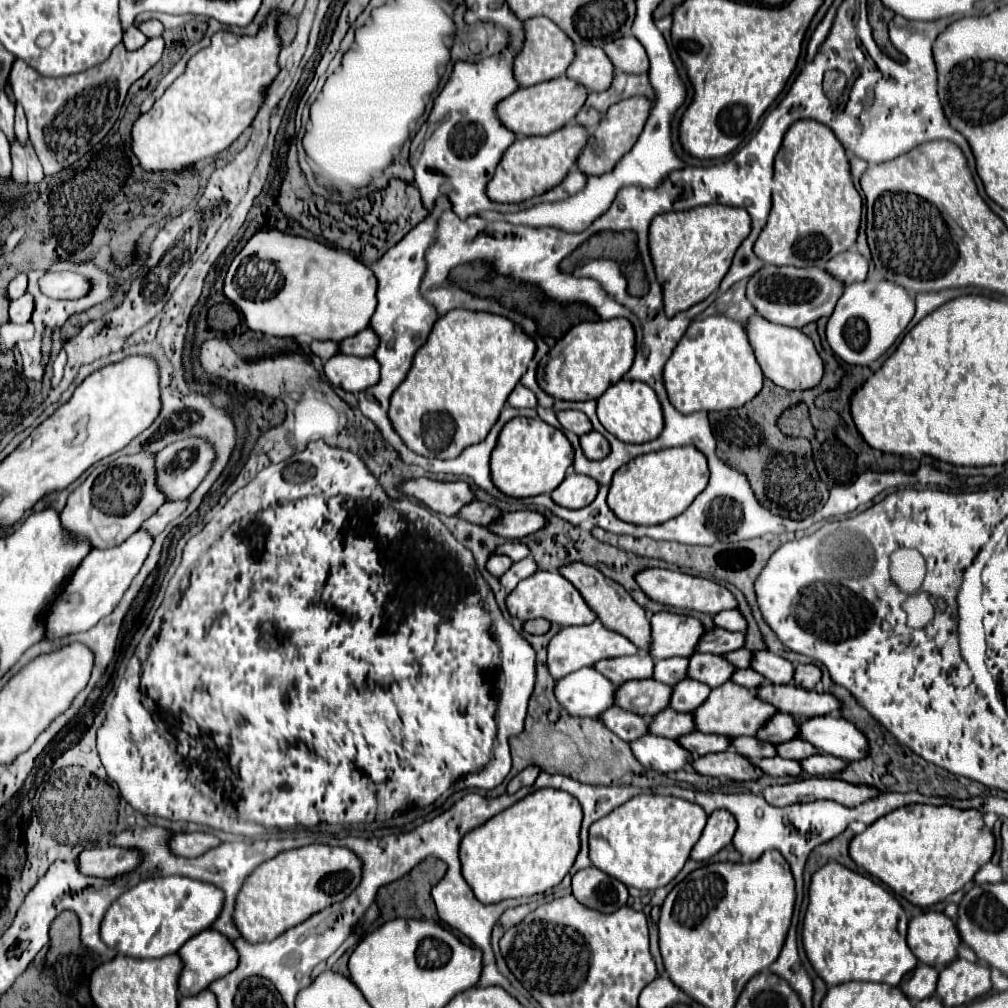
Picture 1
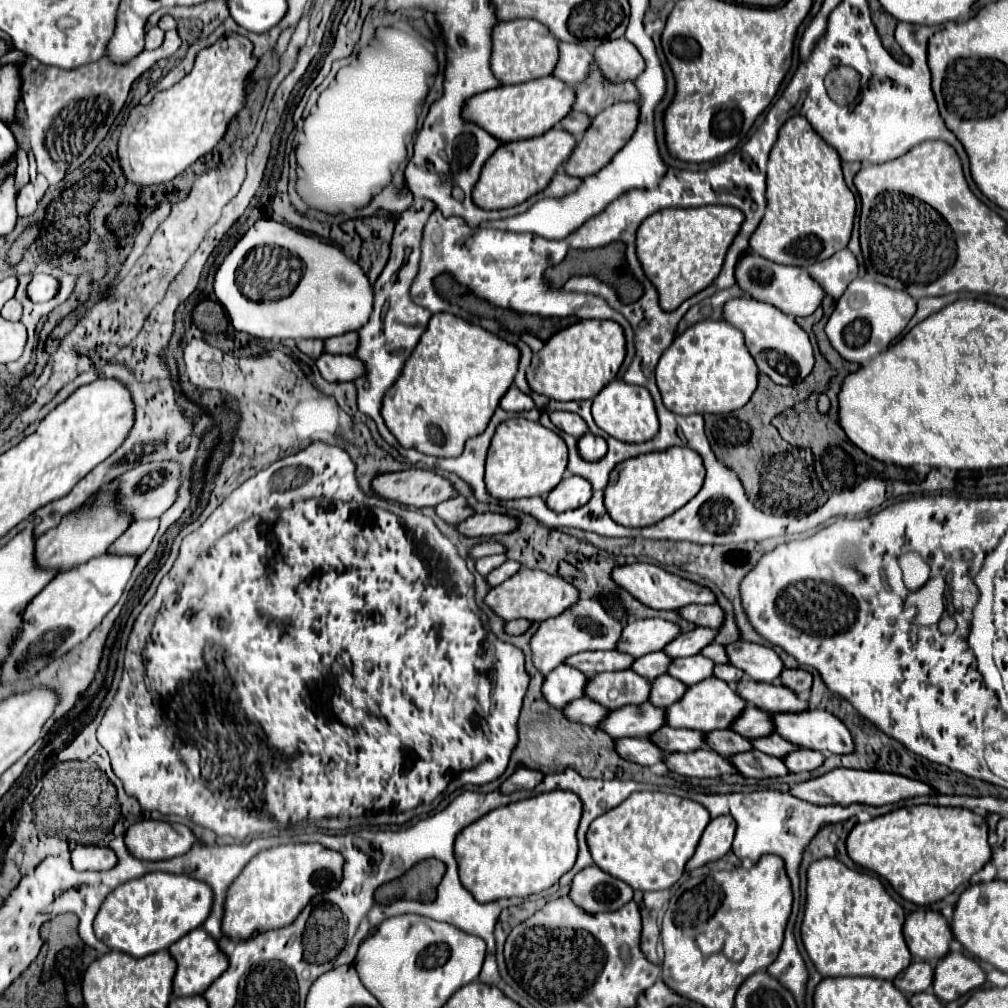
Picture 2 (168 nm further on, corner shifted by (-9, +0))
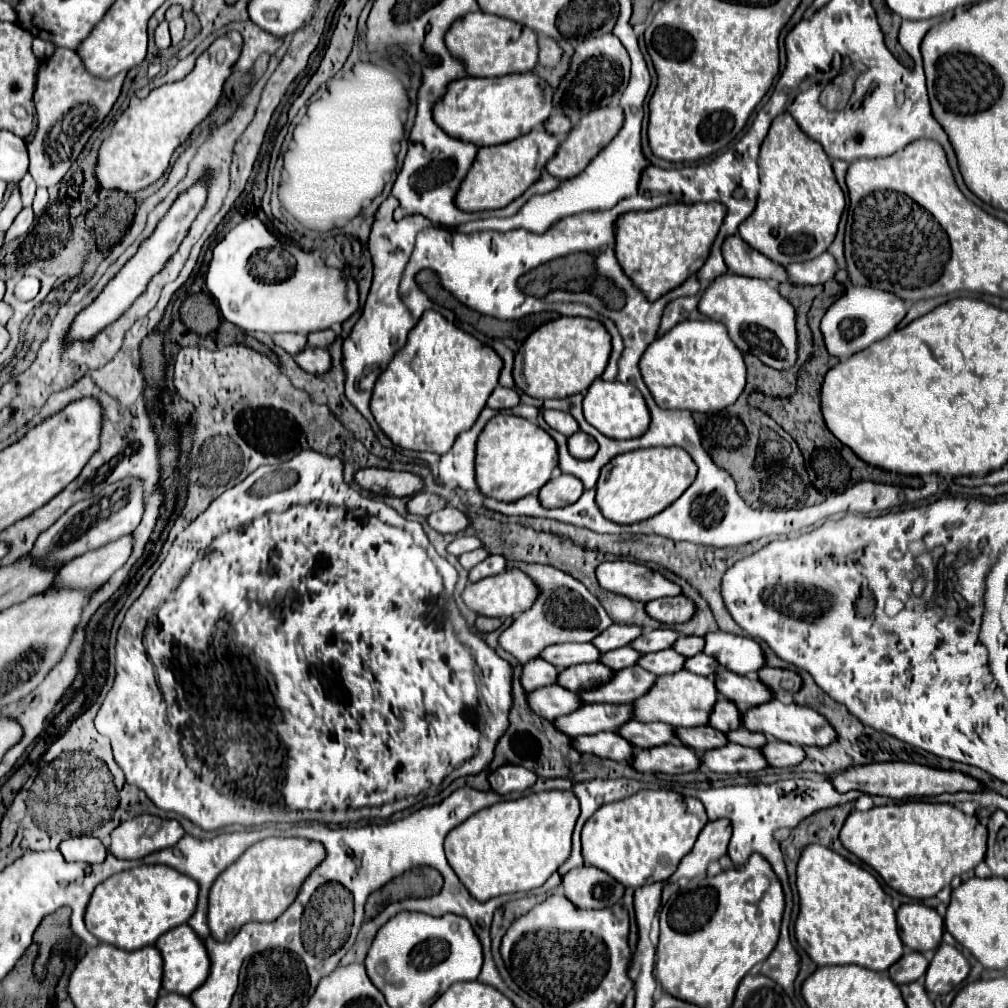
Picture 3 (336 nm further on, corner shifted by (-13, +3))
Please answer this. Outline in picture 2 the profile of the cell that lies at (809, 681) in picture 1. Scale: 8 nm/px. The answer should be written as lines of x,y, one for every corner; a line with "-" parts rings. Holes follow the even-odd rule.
785,669
781,673
781,681
785,687
793,689
795,693
803,693
813,687
813,675
805,669

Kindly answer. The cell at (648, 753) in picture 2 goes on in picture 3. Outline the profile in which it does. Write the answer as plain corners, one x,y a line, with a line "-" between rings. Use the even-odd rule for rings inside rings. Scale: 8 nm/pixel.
599,732
591,736
579,736
579,738
573,738
573,744
575,748
579,748
579,752
591,752
595,756
603,756
619,762
629,762
635,752
625,738
617,736
617,732

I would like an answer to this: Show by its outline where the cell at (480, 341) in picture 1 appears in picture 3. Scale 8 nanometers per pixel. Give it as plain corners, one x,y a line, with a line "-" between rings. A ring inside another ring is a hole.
427,310
409,332
407,344
381,372
371,396
371,414
397,446
445,454
455,438
469,430
497,386
501,358
471,334

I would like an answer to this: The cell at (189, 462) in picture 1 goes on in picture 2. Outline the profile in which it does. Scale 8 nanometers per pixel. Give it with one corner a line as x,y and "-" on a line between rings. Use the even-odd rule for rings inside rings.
153,461
139,465
117,479
117,489
121,493
121,501
127,511
135,515
135,521
139,519
151,519
163,515
177,499
181,487
181,465
177,461

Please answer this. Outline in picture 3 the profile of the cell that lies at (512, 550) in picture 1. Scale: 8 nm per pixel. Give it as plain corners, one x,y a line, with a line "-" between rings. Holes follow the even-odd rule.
457,536
449,546
447,546
447,552
453,554
453,556
461,556
465,552
471,552
475,548
481,548
483,544
475,538
475,536

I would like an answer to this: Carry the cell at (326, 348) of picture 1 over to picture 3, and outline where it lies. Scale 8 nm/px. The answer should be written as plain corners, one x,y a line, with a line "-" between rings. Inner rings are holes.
273,334
273,344
285,348
289,354
297,354
307,346
305,334

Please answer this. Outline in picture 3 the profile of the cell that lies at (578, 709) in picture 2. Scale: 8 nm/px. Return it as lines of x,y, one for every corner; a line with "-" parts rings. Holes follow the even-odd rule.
551,684
549,688
537,688
535,692
527,692
525,696
531,712
551,722
583,706
575,692
567,692
567,688
561,688
557,684

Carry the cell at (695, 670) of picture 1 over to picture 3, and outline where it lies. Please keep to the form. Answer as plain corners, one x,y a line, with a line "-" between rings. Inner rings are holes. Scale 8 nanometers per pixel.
663,650
663,652
653,652
653,654
651,652
643,654
643,660
639,660
637,666
659,676
659,674
673,674
673,672
683,670
683,662
685,662
685,656
673,650

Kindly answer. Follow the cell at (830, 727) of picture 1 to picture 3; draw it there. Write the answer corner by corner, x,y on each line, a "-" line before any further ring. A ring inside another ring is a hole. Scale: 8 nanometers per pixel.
777,698
769,700
767,704
759,704
759,708
749,708
749,710
741,710
743,712
743,726
751,732
761,732
765,736
773,736
781,742
789,742
789,744
799,744
799,746
827,746
835,740
835,730
831,728
831,724
819,716
819,712
807,708
807,706
799,706
799,704
783,704

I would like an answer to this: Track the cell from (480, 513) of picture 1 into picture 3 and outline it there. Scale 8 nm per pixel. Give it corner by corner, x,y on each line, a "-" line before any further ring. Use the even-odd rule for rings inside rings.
421,492
417,496
413,496
407,502
407,512
409,514
419,514
419,516
429,516
431,512
437,512
441,508
447,506
447,500
443,500
441,496
429,494
429,492

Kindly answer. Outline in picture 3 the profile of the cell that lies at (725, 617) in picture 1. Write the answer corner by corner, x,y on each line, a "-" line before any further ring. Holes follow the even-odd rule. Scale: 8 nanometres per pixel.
667,596
667,598
647,602
645,606
649,616
659,620
661,624
687,622
695,612
695,604
685,596

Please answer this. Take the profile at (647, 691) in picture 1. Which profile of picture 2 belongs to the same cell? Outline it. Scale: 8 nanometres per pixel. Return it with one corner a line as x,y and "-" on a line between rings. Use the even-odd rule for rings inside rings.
613,671
593,675
587,683
587,697
607,709
647,703
651,697
651,681
635,675
635,671

